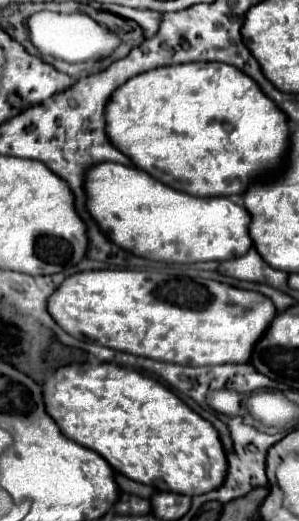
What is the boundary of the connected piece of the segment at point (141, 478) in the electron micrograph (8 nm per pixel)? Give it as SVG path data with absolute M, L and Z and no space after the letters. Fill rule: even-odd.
M70 363L46 375L42 397L46 413L56 421L56 425L60 425L66 437L96 451L118 473L132 481L188 497L202 495L216 489L216 485L222 485L222 477L226 475L226 455L218 431L152 377L114 363Z

